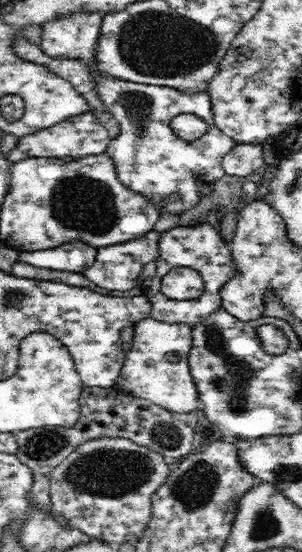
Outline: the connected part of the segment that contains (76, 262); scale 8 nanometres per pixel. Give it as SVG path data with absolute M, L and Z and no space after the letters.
M68 242L68 244L56 246L52 250L20 251L18 260L22 263L28 262L38 268L84 272L96 260L96 250L94 250L94 258L88 258L86 252L88 252L88 246L84 242Z

